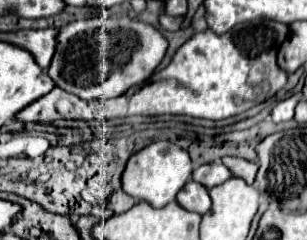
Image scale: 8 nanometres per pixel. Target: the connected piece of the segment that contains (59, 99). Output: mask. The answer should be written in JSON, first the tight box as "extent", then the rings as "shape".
{"extent":[18,21,288,123],"shape":[[[260,21],[260,23],[242,23],[230,29],[230,33],[214,33],[210,29],[196,33],[190,37],[174,55],[168,67],[162,71],[156,71],[148,81],[132,87],[120,97],[114,99],[98,99],[98,101],[82,101],[76,95],[66,93],[60,87],[54,87],[46,97],[34,101],[34,105],[22,109],[18,113],[20,121],[32,121],[32,123],[50,123],[54,119],[116,119],[116,117],[128,117],[128,115],[188,115],[188,117],[200,117],[200,119],[226,119],[240,115],[242,111],[270,99],[278,89],[286,85],[286,73],[276,65],[276,49],[280,43],[288,37],[288,27],[278,21]]]}

